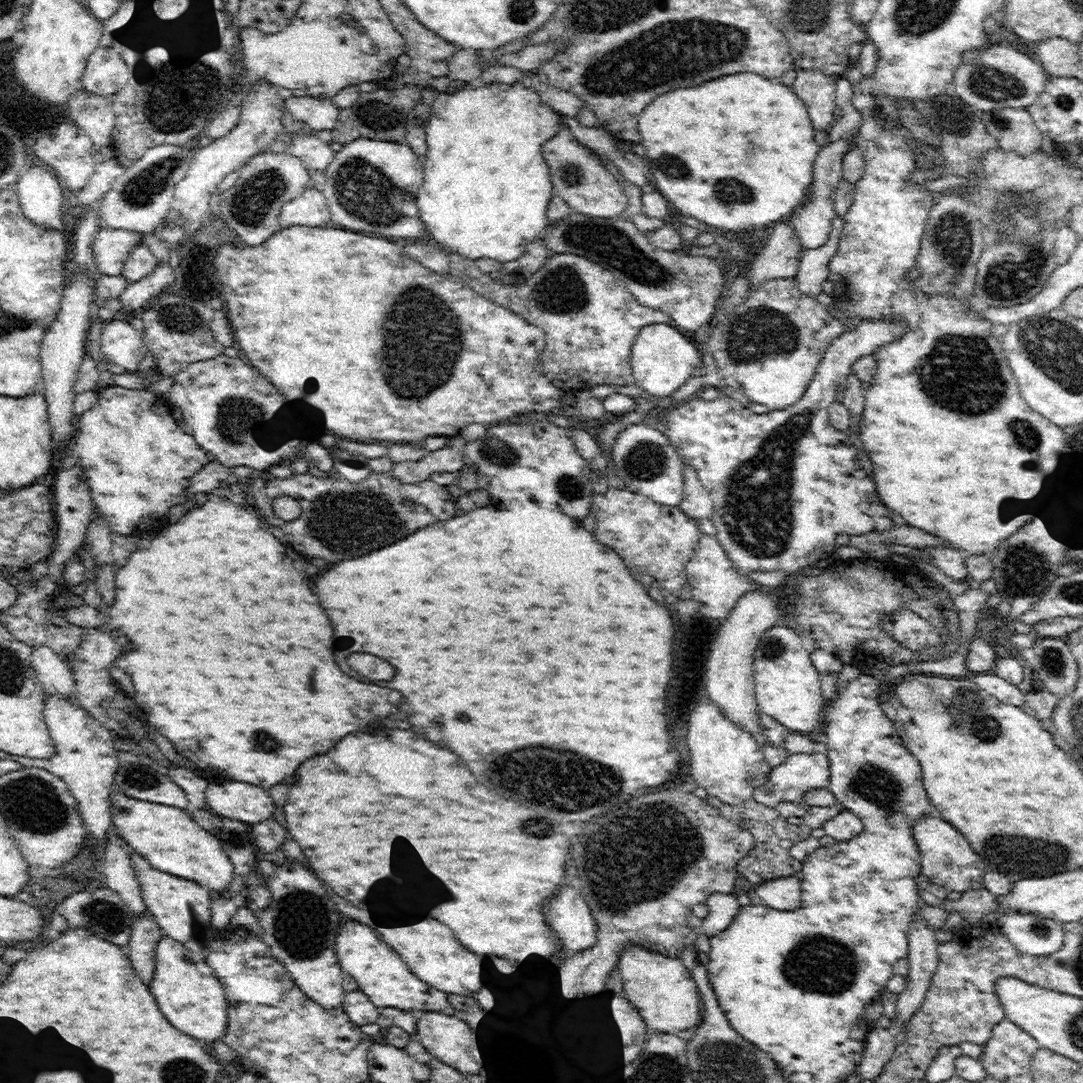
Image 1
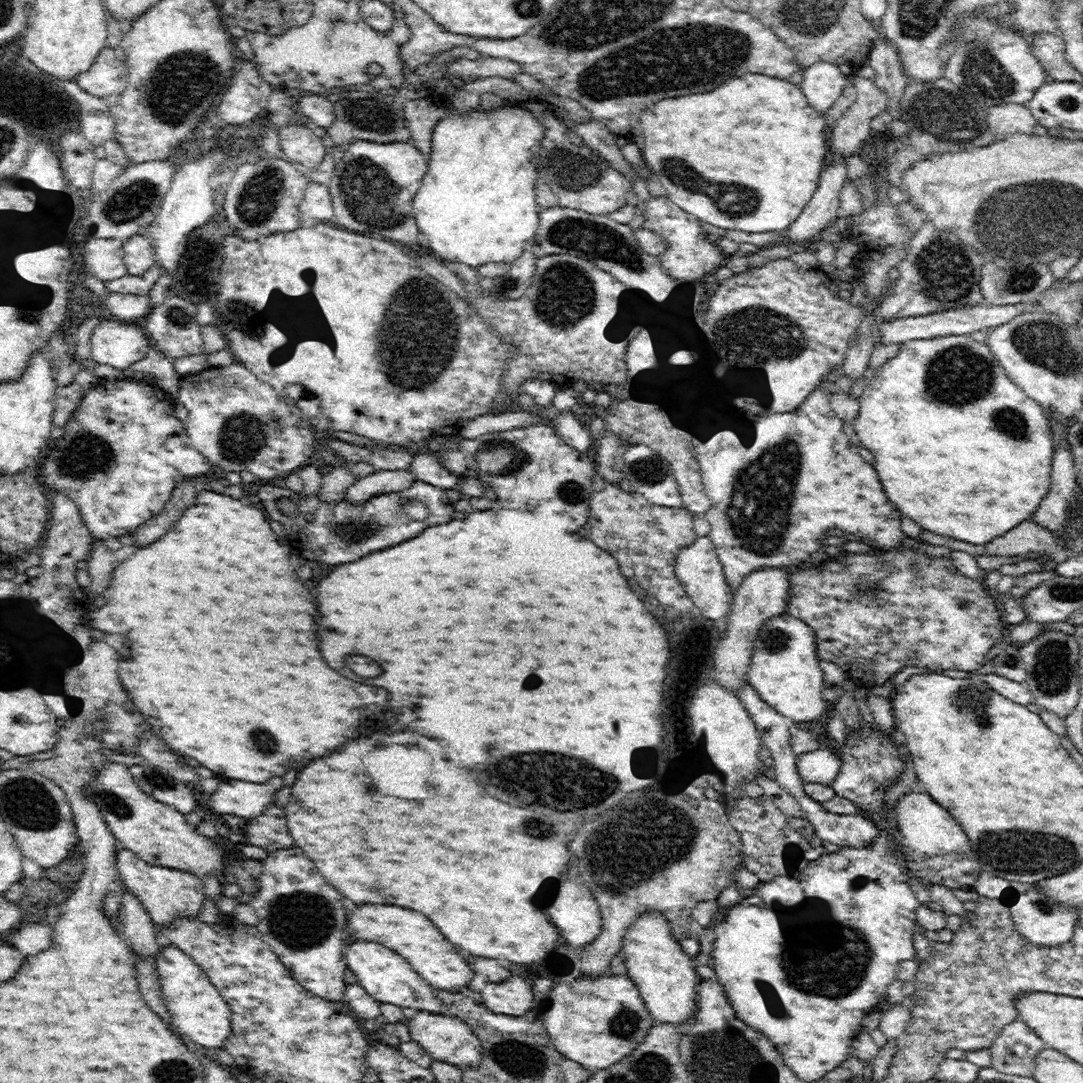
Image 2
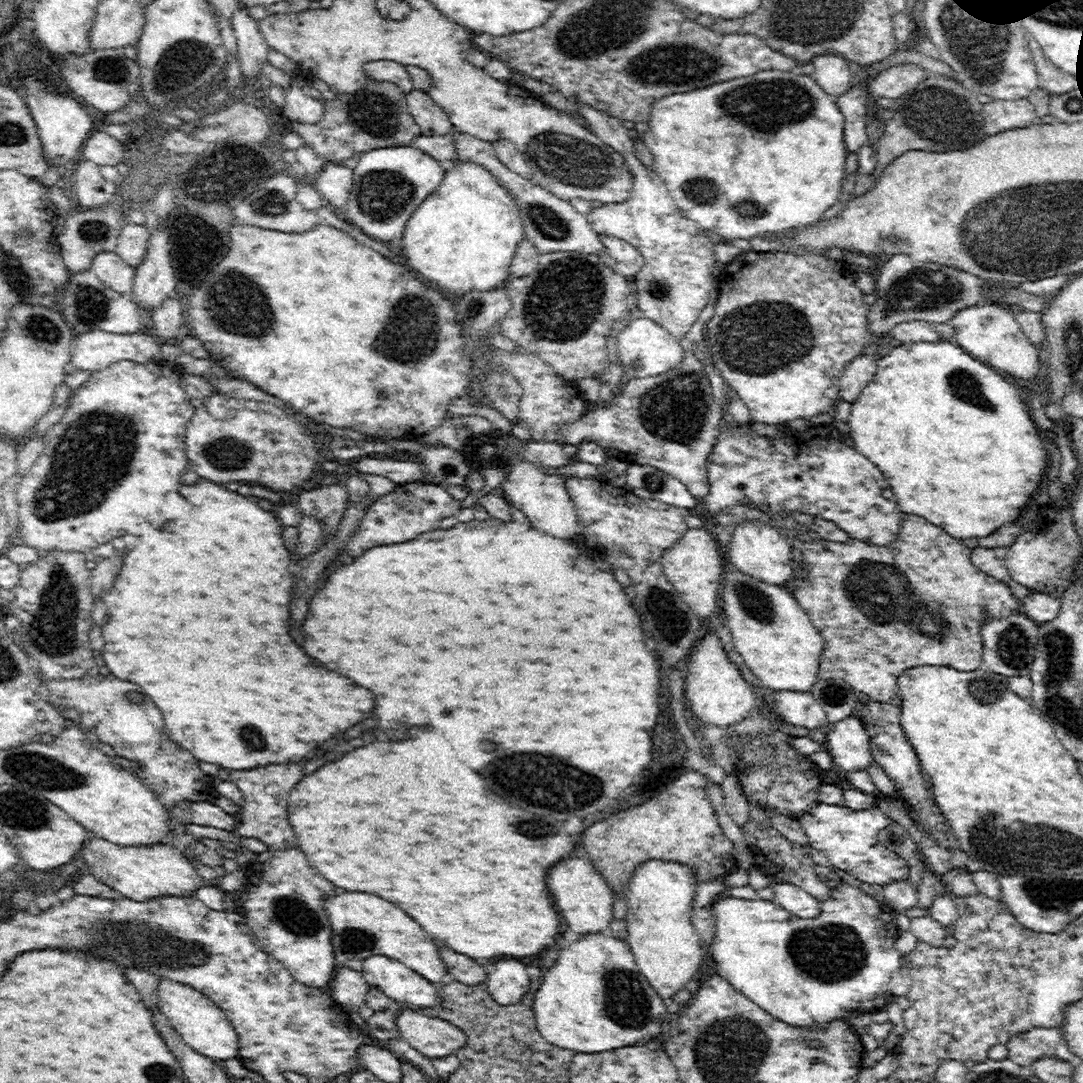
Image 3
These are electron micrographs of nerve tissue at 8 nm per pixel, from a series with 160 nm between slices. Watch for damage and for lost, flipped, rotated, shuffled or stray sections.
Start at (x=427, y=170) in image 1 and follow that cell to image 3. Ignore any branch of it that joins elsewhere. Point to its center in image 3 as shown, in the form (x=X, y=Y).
(x=464, y=236)

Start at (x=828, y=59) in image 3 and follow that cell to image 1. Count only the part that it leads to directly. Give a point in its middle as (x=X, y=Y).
(x=818, y=90)

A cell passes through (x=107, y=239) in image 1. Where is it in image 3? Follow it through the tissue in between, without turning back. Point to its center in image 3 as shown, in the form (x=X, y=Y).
(x=112, y=271)

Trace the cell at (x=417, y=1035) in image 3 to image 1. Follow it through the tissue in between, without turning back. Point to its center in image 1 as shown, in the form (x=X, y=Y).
(x=452, y=1041)

